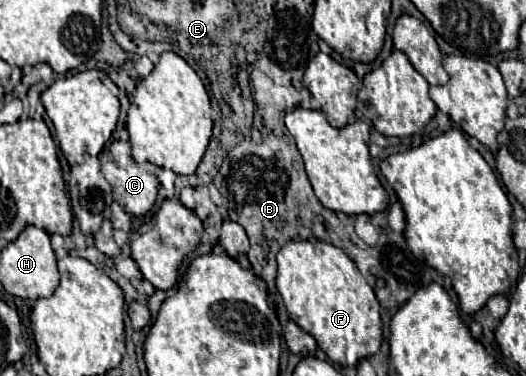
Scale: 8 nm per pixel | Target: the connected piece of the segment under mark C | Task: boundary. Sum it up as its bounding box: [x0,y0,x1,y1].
[102,141,158,217]

